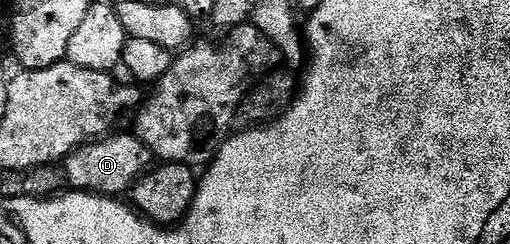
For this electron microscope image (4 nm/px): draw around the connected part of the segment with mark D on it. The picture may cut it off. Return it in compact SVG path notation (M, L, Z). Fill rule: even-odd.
M112 131L99 139L85 141L64 158L64 179L73 190L119 198L127 194L149 168L150 154L142 139L132 131L116 132Z

